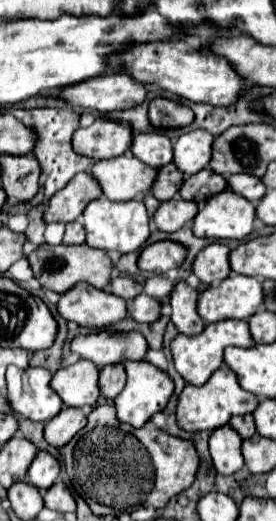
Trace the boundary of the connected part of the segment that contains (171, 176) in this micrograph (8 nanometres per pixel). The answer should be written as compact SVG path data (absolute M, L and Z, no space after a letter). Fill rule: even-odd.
M168 163L168 165L164 165L164 167L158 171L156 181L154 181L150 193L152 193L158 201L170 201L170 199L178 193L182 181L184 181L184 175L178 173L178 169L176 169L172 163Z

